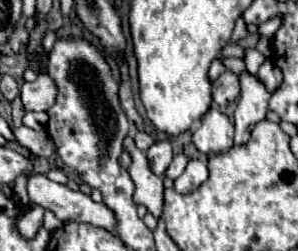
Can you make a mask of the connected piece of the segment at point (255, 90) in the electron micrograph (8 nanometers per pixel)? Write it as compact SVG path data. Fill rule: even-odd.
M241 74L239 80L241 80L241 94L235 110L235 136L233 136L235 146L247 144L255 124L265 120L267 102L271 96L265 90L265 86L257 80L257 76Z

